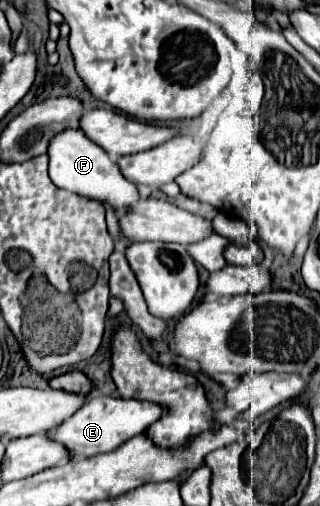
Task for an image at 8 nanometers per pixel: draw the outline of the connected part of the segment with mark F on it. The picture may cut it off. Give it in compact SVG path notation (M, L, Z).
M59 131L47 147L49 155L49 177L57 187L63 187L67 191L75 191L77 195L97 199L101 203L109 203L115 211L125 211L133 207L135 201L139 201L137 187L133 183L127 183L123 179L117 163L95 143L89 143L89 139L81 131Z

